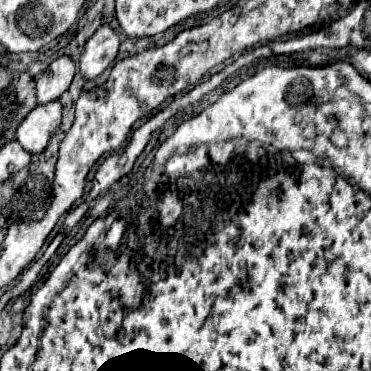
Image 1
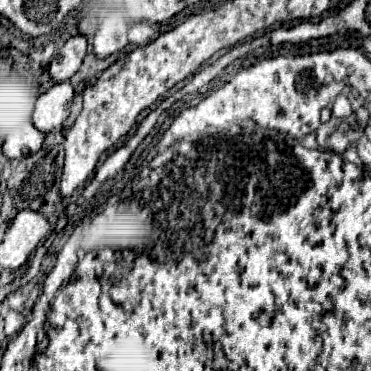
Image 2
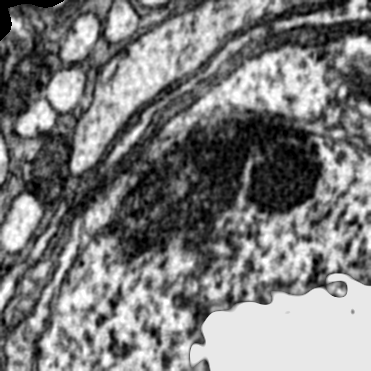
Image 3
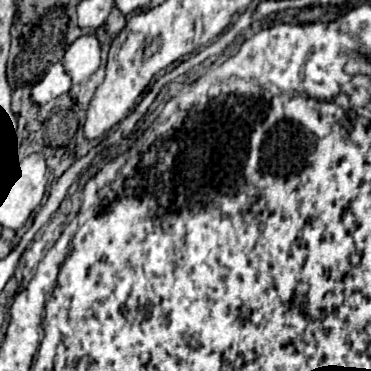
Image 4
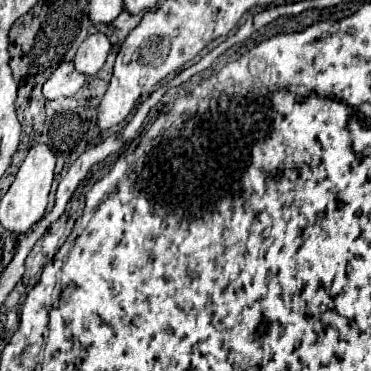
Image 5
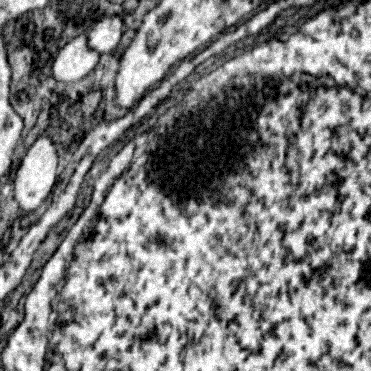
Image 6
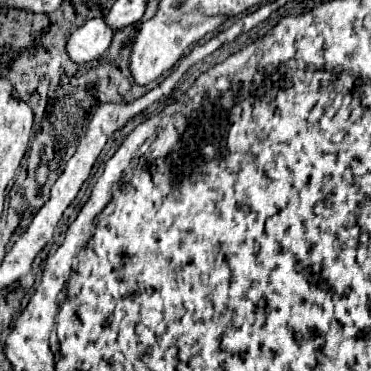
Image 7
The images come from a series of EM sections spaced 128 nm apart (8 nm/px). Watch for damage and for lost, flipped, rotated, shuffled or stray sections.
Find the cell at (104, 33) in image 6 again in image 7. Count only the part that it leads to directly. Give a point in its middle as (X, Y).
(131, 7)

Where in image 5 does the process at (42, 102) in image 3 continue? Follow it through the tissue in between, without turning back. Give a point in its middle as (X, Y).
(67, 81)

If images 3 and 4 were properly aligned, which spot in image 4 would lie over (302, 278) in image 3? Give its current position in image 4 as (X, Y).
(302, 265)

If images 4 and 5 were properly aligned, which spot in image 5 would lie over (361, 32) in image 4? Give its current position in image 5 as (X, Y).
(359, 44)

